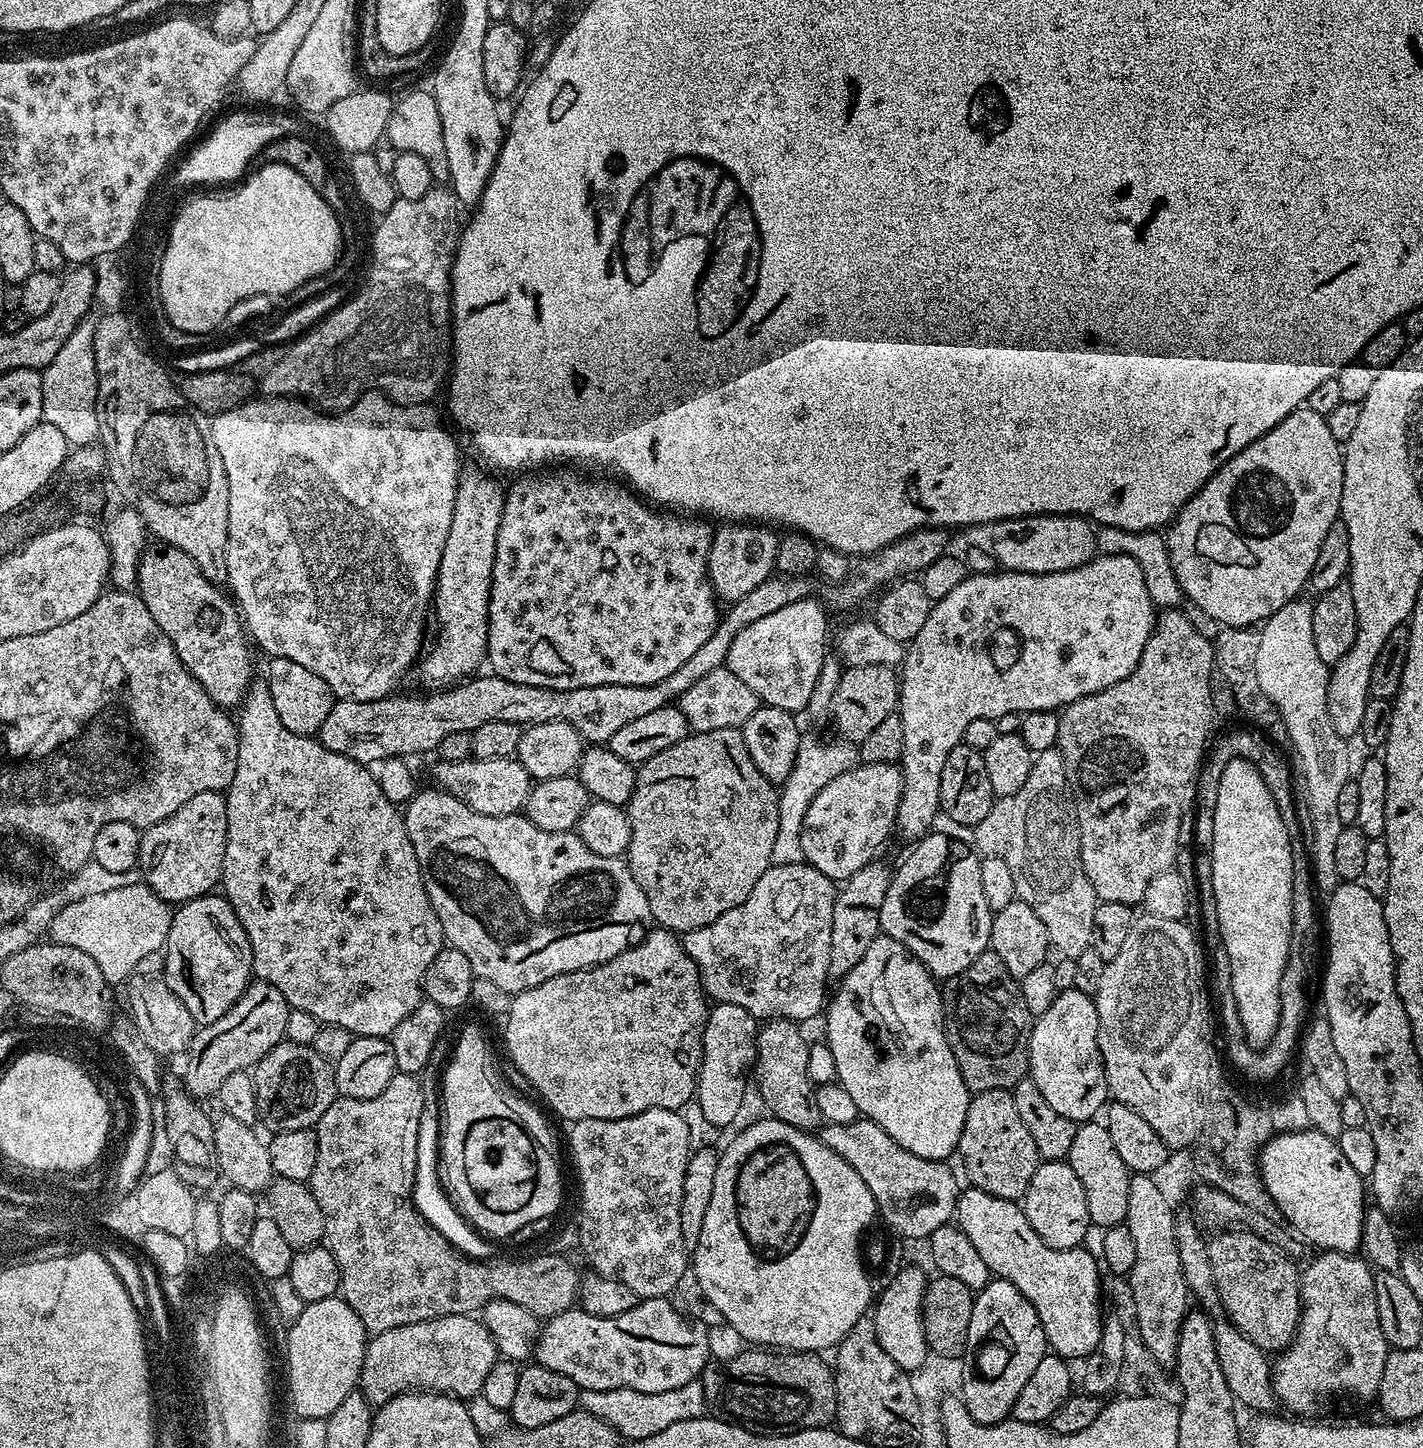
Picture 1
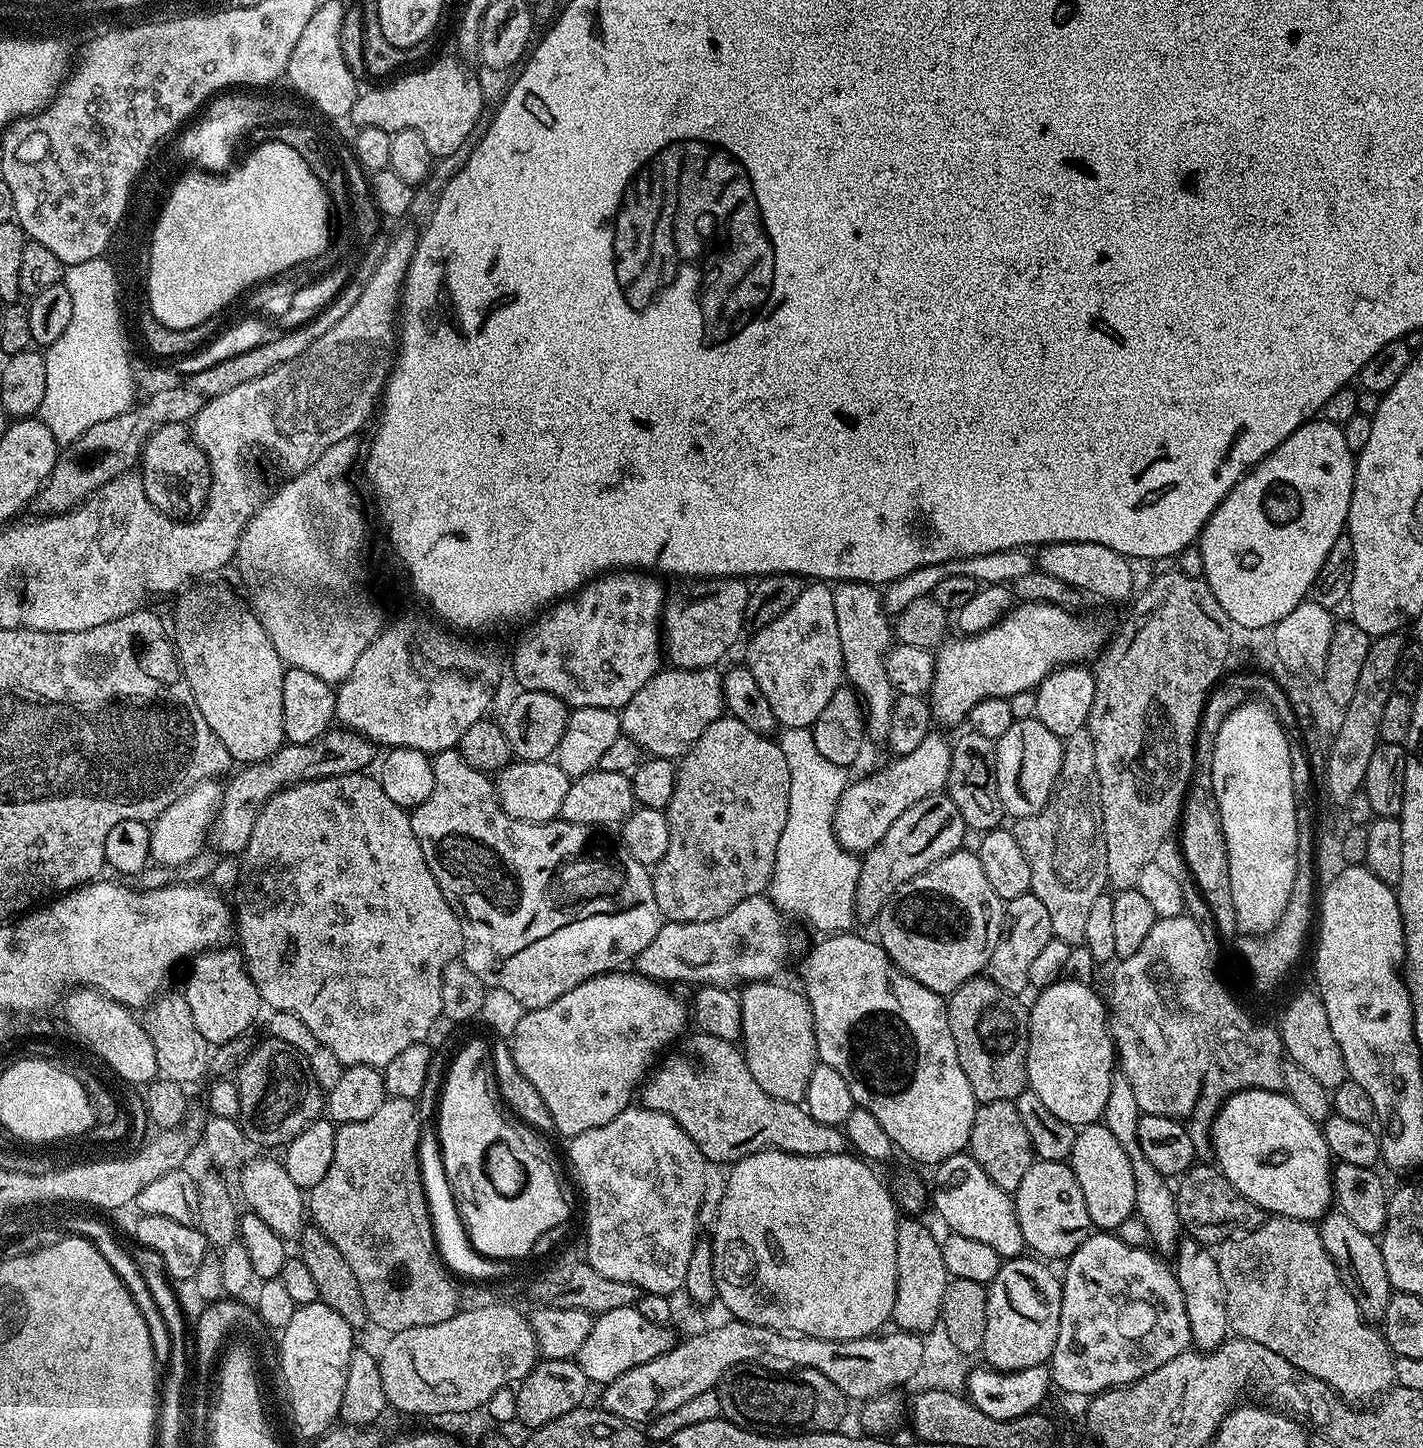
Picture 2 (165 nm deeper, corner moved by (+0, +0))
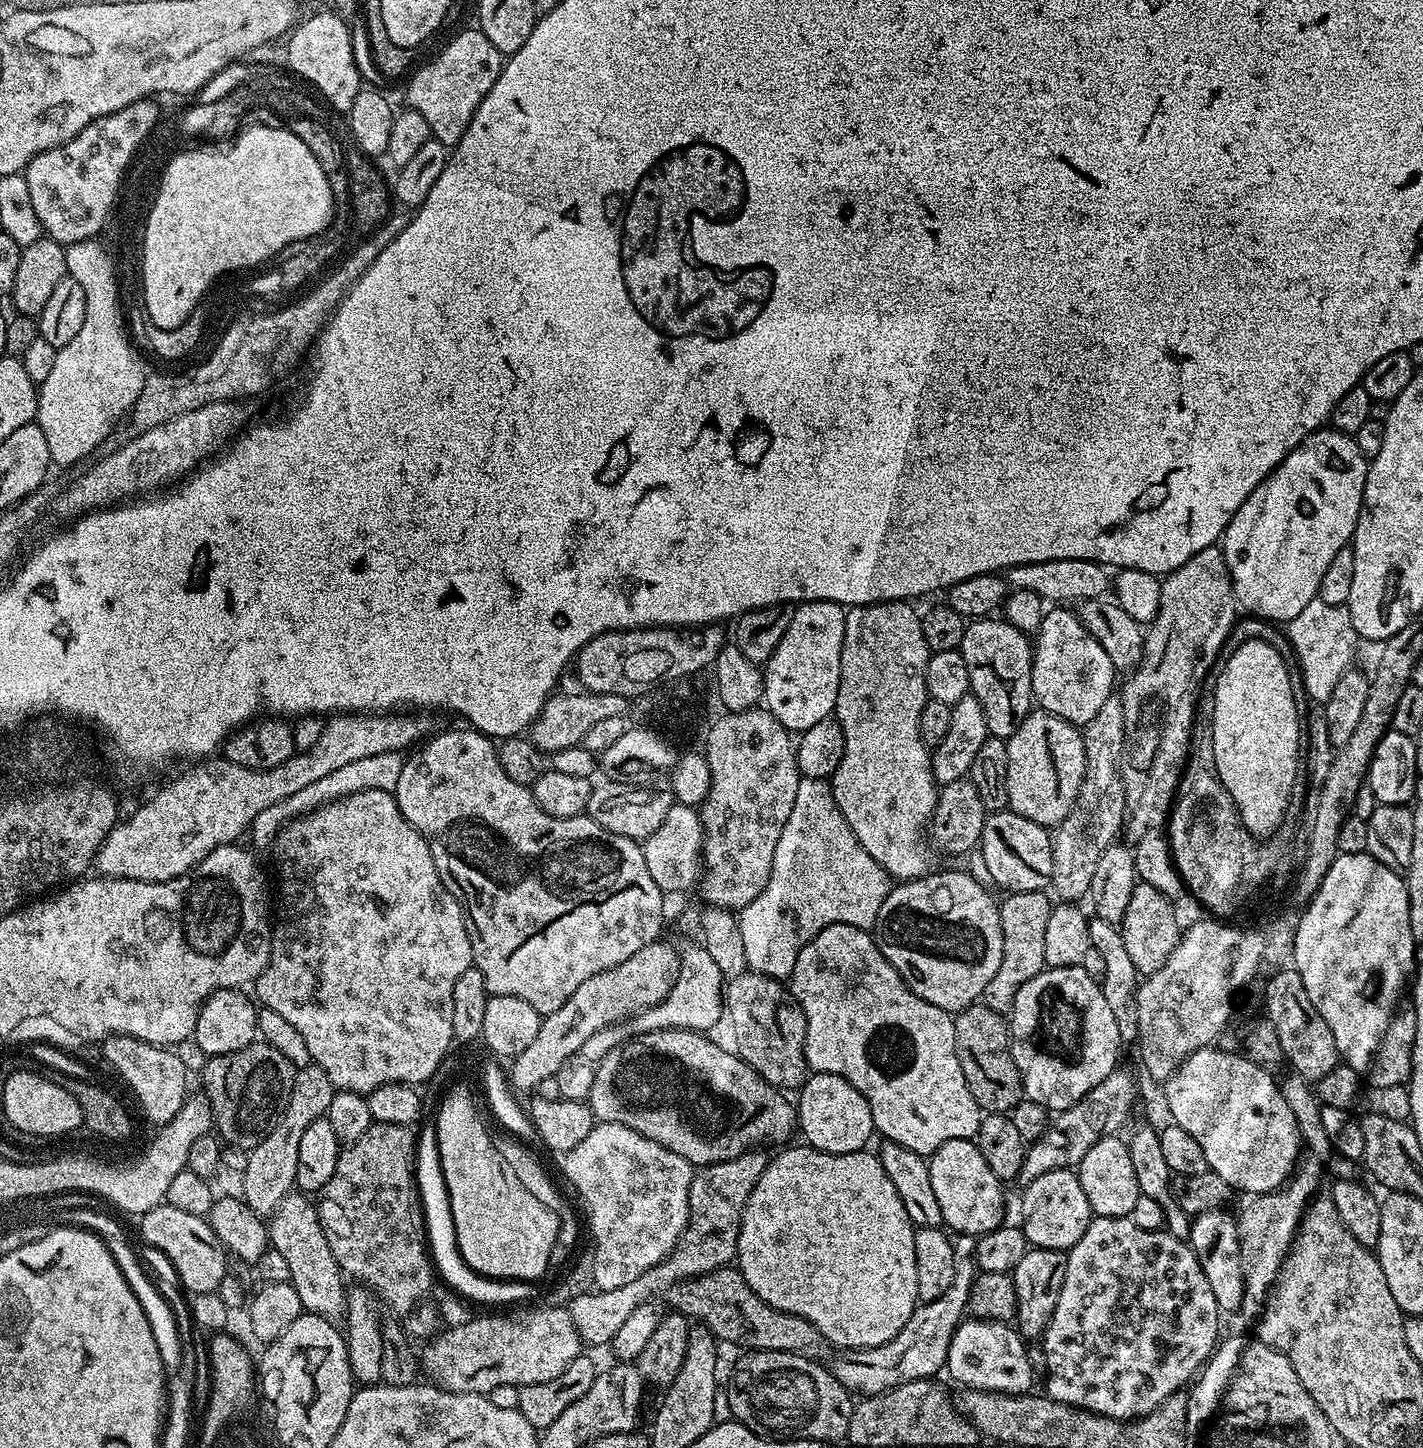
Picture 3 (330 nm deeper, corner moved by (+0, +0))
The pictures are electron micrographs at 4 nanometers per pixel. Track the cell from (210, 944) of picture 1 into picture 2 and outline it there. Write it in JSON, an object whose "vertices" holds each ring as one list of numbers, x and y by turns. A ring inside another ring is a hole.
{"vertices":[[221,946,199,953,191,961,192,969,182,988,182,995,190,1006,190,1014,194,1014,194,1026,198,1026,198,1034,206,1038,209,1046,223,1046,231,1040,241,1039,262,1009,258,990,244,965,244,953,233,948]]}

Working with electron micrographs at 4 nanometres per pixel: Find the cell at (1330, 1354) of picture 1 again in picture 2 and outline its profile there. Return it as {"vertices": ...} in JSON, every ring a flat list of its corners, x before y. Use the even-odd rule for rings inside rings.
{"vertices":[[1338,1210,1329,1211,1319,1221,1318,1227,1322,1246,1326,1246,1326,1254,1330,1254,1346,1290,1350,1290,1350,1294,1358,1302,1364,1317,1372,1322,1379,1321,1387,1310,1390,1285,1377,1237,1366,1234,1366,1230,1358,1230,1358,1226,1354,1226,1354,1222,1350,1222,1350,1218,1346,1218,1346,1214]]}

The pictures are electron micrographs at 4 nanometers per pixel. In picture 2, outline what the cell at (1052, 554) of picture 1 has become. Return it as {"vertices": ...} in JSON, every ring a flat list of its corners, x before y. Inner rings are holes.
{"vertices":[[1058,542,1043,545,1037,552,1040,553,1035,553,1034,564,1039,571,1061,579,1080,593,1097,596,1100,600,1125,601,1133,595,1132,587,1136,584,1132,577,1133,565,1129,557,1110,550,1110,546,1098,546,1098,542]]}

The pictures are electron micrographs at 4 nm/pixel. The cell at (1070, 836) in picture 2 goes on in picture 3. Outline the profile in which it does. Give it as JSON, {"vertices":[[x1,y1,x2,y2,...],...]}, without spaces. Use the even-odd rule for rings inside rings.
{"vertices":[[1113,694,1094,714,1090,723,1083,725,1082,735,1086,746,1086,774,1078,798,1066,818,1051,829,1054,850,1054,874,1051,887,1056,888,1064,902,1080,902,1089,895,1094,870,1102,850,1117,843,1116,836,1126,824,1124,811,1124,782,1120,777,1121,756,1124,750,1124,715,1119,695]]}

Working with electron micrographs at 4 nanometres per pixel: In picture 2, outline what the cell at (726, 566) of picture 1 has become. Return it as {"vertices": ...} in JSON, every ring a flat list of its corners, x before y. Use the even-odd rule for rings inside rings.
{"vertices":[[717,576,715,578,700,578,683,600,676,596,667,601,662,617,662,640,666,645,666,656,673,668,711,668,719,665,719,660,731,650,740,636,740,631,746,628,747,600,749,585,743,579,734,576]]}

